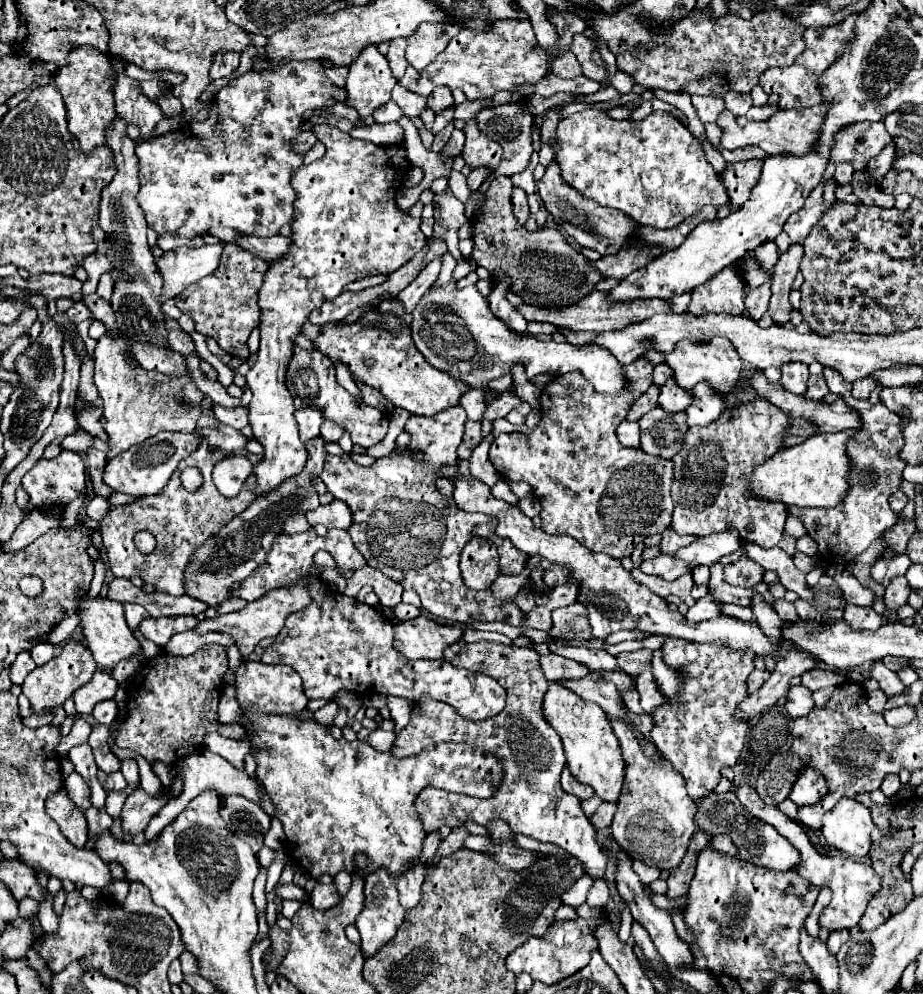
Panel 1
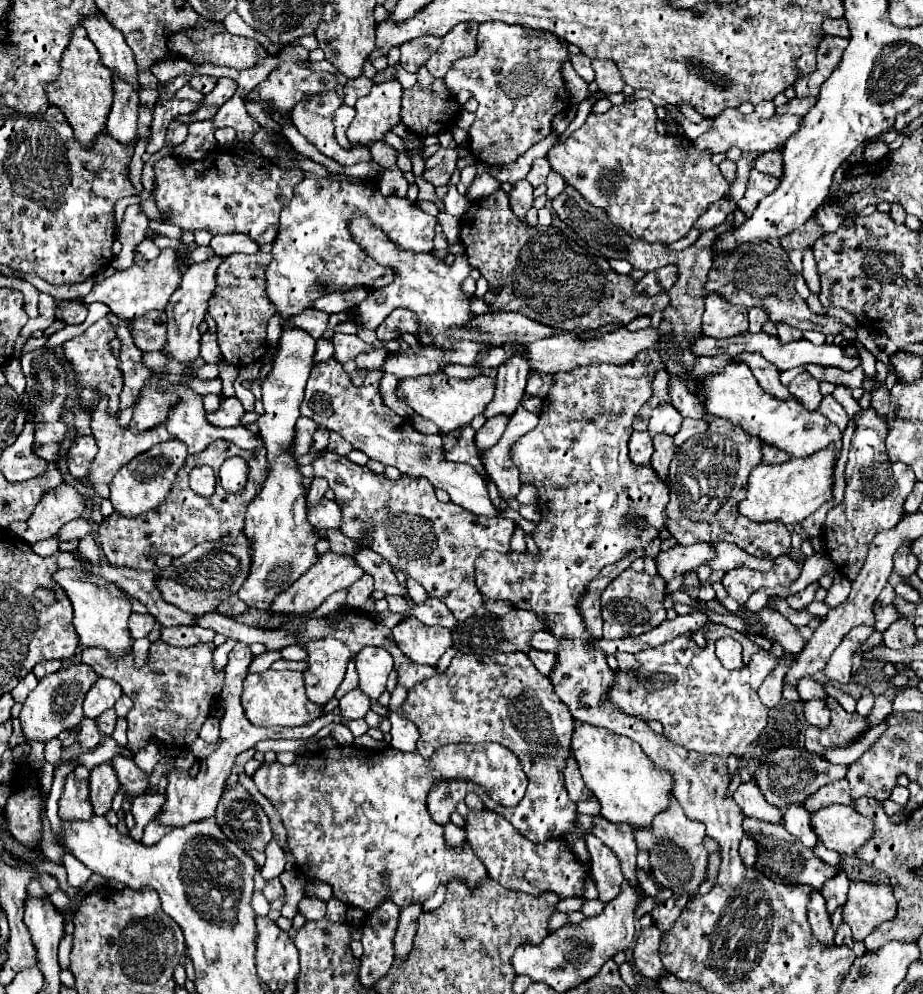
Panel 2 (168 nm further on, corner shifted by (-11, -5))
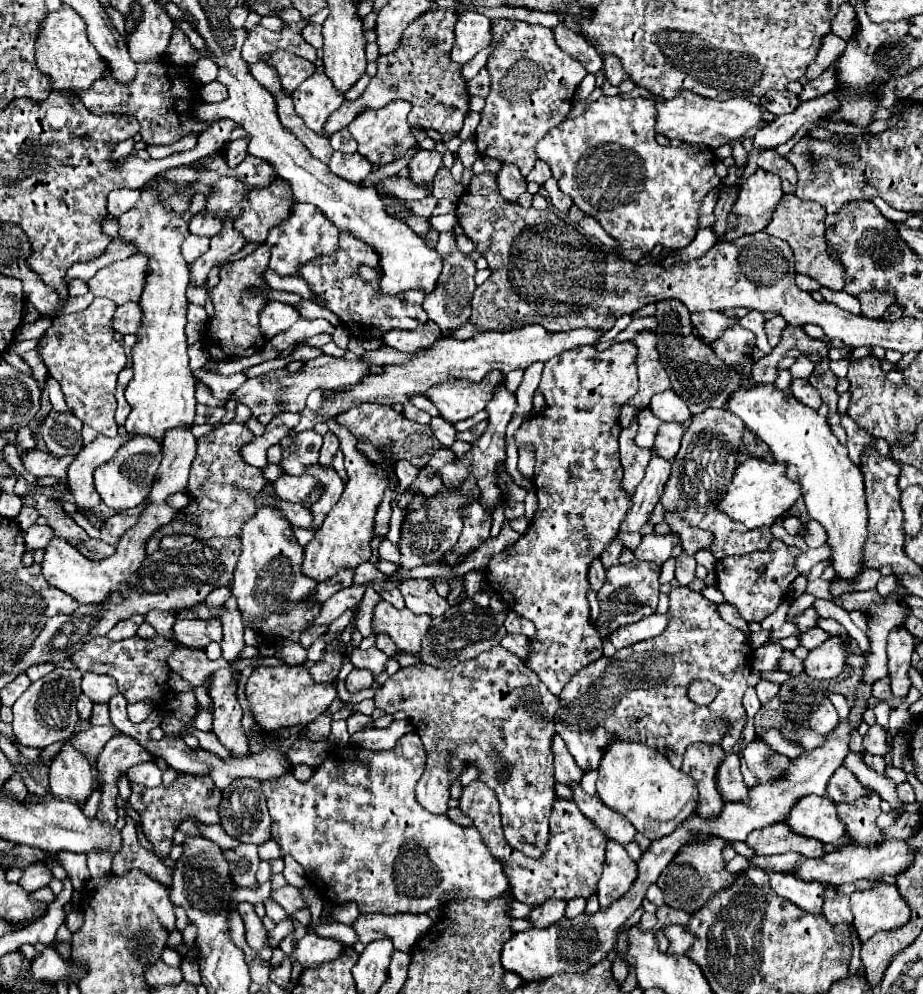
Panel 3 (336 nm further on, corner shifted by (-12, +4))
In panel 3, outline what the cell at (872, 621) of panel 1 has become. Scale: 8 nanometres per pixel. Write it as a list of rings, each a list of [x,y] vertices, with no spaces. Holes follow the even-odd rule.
[[[829,637],[823,645],[809,651],[805,673],[811,679],[835,679],[845,669],[845,649],[837,637]]]

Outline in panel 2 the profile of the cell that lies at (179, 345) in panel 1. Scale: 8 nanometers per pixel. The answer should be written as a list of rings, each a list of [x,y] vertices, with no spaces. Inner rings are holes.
[[[148,312],[134,320],[134,328],[130,326],[136,346],[142,352],[162,350],[167,342],[167,316],[164,312]]]

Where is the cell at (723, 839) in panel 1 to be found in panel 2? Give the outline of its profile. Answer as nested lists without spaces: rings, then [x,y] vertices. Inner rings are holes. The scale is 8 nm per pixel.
[[[744,836],[740,840],[740,856],[742,856],[744,864],[754,866],[754,862],[756,862],[756,842],[752,838],[746,838]]]

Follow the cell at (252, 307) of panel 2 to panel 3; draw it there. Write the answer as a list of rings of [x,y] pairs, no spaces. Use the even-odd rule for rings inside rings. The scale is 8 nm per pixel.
[[[263,243],[251,255],[237,259],[225,267],[221,267],[219,277],[221,283],[209,293],[215,315],[209,319],[203,331],[203,345],[213,361],[223,361],[229,357],[251,357],[265,345],[265,337],[259,331],[259,311],[267,303],[267,297],[251,295],[247,287],[265,287],[267,283],[261,279],[261,273],[269,267],[269,247]]]

